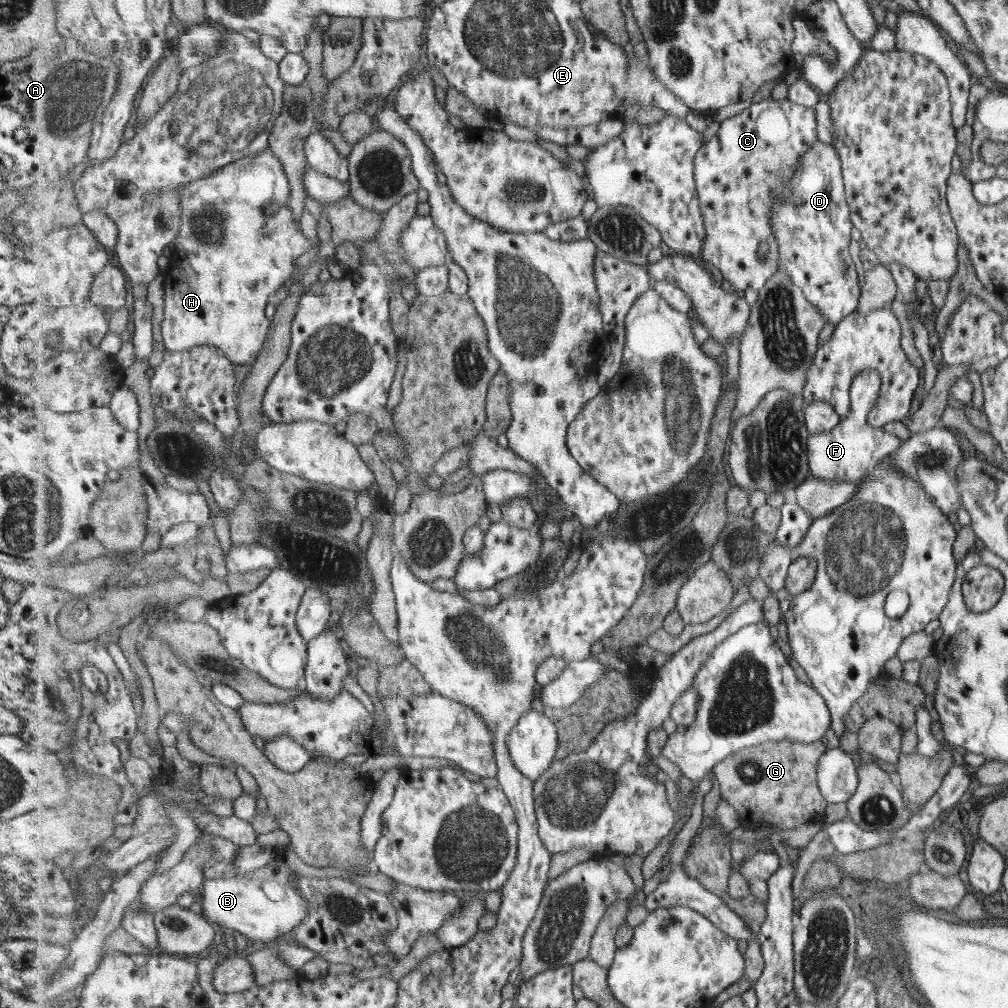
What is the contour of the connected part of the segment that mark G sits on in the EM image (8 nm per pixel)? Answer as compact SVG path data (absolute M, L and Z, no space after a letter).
M821 740L812 743L767 741L744 750L745 752L739 751L739 754L731 758L727 756L713 770L720 785L721 796L736 809L740 818L753 818L753 814L757 814L761 822L765 820L778 828L795 828L811 821L823 822L827 812L827 799L818 785L818 764L827 749Z

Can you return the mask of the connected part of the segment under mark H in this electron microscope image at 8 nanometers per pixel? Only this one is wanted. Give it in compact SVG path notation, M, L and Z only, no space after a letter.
M270 149L223 166L222 169L218 169L211 177L184 185L184 188L180 191L180 194L182 194L181 211L183 211L183 214L181 214L181 228L177 234L175 248L173 248L171 256L171 261L173 261L173 282L165 284L167 296L164 299L161 334L164 342L163 346L166 349L174 351L191 350L199 345L213 345L221 349L223 354L229 357L229 360L241 365L254 364L259 358L259 353L265 347L267 335L269 335L271 330L271 320L265 316L267 302L293 276L295 266L297 266L294 264L294 261L310 248L310 240L301 229L301 224L295 220L293 210L289 206L290 191L290 183L287 172L284 170L283 162Z

